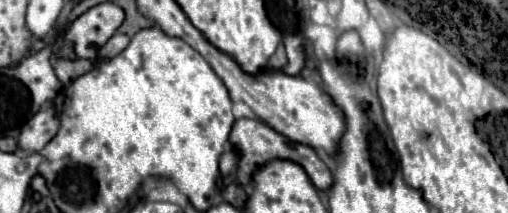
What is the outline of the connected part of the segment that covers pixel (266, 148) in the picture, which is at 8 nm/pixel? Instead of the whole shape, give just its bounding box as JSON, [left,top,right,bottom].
[229,118,333,190]

